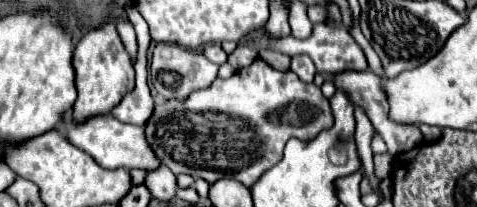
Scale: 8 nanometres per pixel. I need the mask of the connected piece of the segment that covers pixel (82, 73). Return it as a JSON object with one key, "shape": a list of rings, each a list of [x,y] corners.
{"shape":[[[111,22],[97,30],[87,32],[77,42],[71,64],[75,68],[75,88],[77,88],[77,100],[73,104],[71,114],[71,120],[75,120],[75,124],[83,124],[83,120],[89,120],[91,116],[111,114],[111,108],[115,108],[115,104],[119,104],[119,100],[123,100],[123,96],[131,92],[131,88],[135,86],[133,62],[119,40],[115,24]]]}

